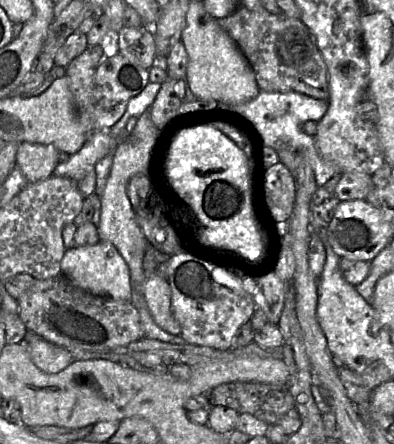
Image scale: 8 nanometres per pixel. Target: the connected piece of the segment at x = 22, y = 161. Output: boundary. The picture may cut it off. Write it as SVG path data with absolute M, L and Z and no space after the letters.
M20 143L16 155L16 167L28 183L37 182L53 174L59 163L60 151L52 145Z

